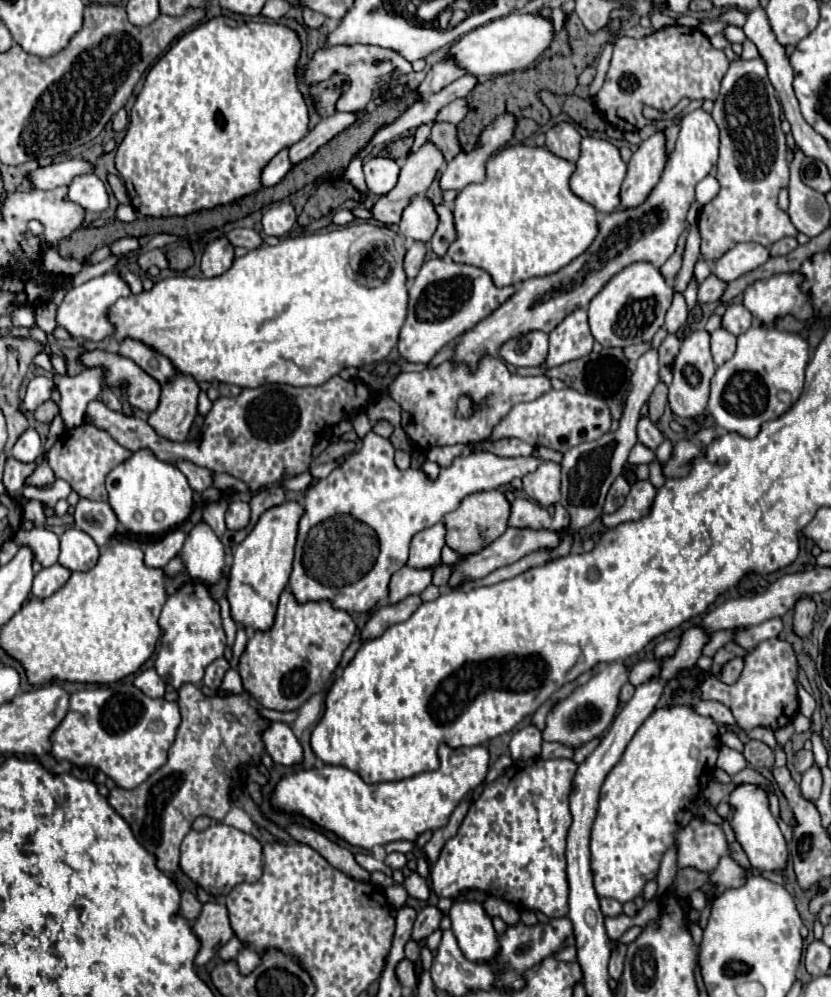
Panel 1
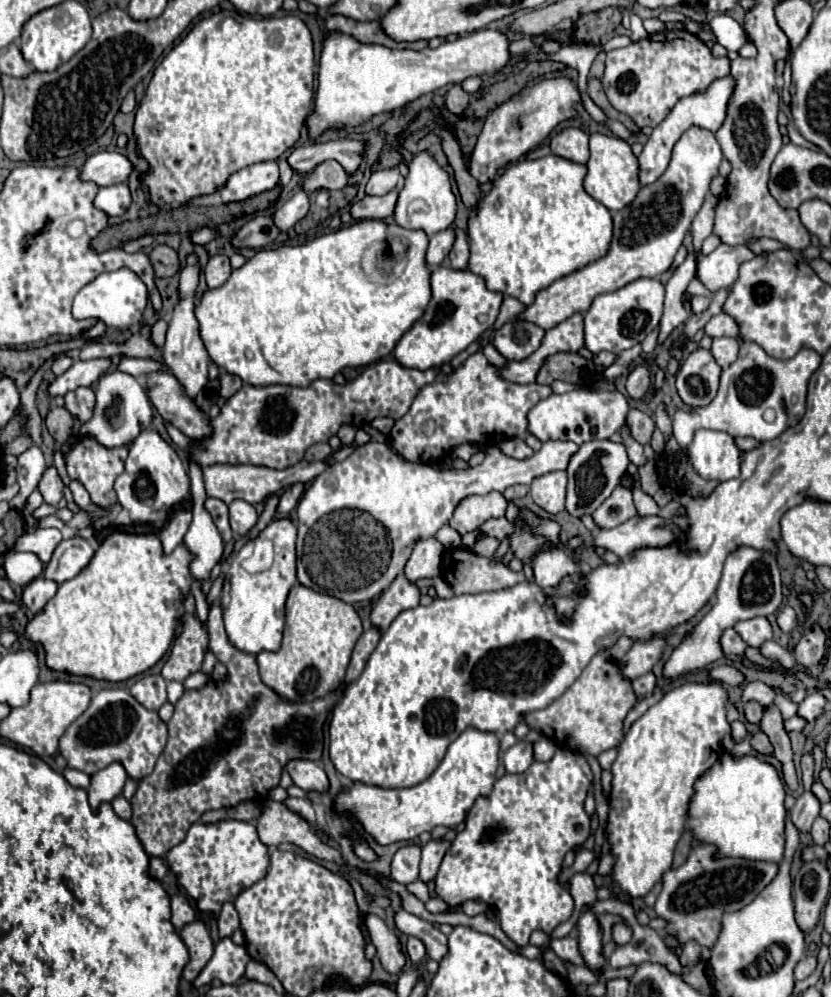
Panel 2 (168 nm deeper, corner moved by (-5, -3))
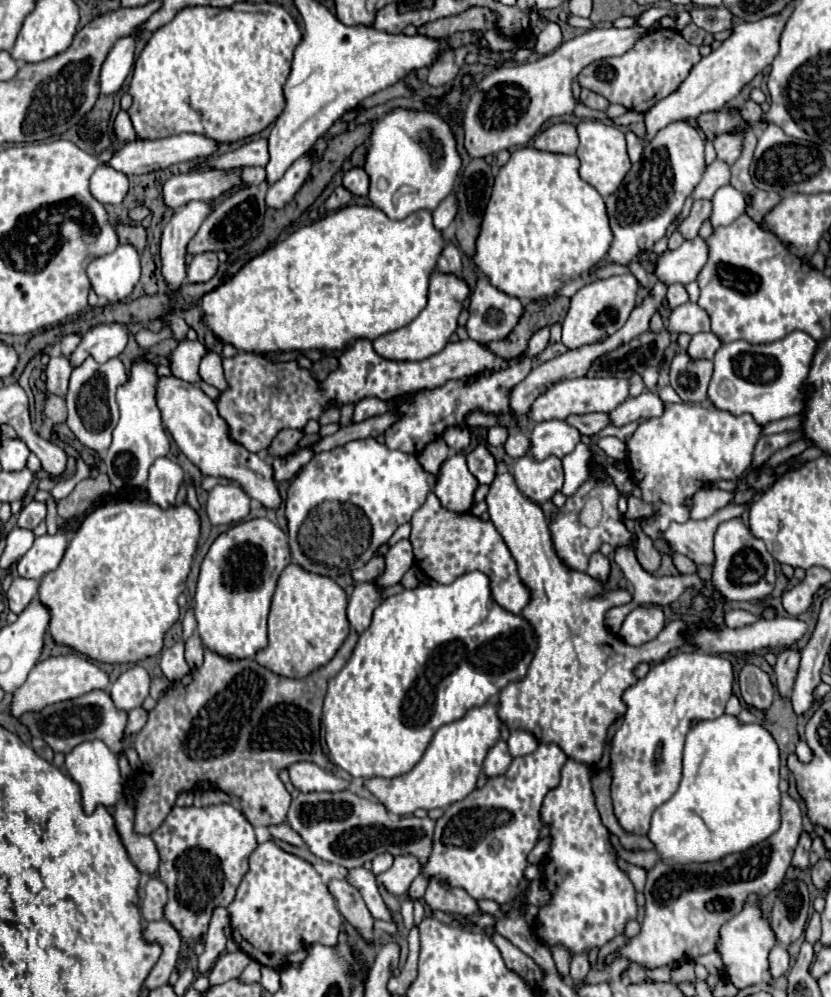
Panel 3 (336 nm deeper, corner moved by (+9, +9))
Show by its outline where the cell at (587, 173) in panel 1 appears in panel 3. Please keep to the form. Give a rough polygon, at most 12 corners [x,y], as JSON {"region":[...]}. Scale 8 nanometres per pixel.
{"region":[[578,124],[580,178],[606,198],[630,170],[624,132]]}

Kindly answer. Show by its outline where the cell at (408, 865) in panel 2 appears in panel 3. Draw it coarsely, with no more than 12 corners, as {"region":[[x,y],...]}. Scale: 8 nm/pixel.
{"region":[[378,854],[372,860],[372,872],[378,876],[392,866],[390,854]]}

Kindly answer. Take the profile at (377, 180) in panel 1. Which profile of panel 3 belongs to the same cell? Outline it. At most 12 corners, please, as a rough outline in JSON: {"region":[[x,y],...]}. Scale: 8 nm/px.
{"region":[[362,168],[344,174],[342,186],[356,198],[368,194],[370,178]]}

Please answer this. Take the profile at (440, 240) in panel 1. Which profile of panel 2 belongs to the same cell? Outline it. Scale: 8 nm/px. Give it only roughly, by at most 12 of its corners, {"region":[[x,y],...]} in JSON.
{"region":[[454,226],[454,246],[448,258],[452,268],[468,266],[466,232]]}

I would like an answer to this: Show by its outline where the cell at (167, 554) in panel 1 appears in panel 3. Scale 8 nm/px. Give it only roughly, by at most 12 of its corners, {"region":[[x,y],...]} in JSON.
{"region":[[166,456],[152,464],[148,500],[174,504],[184,472]]}

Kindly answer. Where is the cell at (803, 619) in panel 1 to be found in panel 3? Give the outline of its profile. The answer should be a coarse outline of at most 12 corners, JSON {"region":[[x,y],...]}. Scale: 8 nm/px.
{"region":[[784,650],[774,666],[776,690],[786,698],[794,686],[800,654]]}

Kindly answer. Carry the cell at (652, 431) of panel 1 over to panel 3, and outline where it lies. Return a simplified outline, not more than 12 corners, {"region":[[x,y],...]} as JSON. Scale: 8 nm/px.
{"region":[[608,414],[568,416],[568,424],[584,436],[610,426]]}

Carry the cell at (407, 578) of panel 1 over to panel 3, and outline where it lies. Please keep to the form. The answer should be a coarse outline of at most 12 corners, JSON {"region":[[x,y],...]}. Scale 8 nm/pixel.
{"region":[[374,584],[354,586],[348,600],[348,622],[358,634],[368,628],[382,602]]}

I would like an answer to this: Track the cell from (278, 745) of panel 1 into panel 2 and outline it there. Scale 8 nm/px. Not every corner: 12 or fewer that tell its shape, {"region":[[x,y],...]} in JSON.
{"region":[[294,758],[284,766],[306,792],[328,790],[318,762]]}

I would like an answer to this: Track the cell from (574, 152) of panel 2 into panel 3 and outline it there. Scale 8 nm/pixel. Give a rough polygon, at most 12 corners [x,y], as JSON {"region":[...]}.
{"region":[[554,124],[534,138],[536,150],[574,154],[572,124]]}

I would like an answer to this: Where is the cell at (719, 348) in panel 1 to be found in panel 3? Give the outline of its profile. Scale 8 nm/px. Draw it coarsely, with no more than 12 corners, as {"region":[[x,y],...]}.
{"region":[[712,332],[692,336],[688,354],[712,360],[720,340]]}

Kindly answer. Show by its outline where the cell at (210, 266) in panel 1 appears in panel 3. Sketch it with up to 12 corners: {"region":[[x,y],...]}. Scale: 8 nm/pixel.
{"region":[[214,252],[196,254],[188,282],[208,282],[218,272]]}

